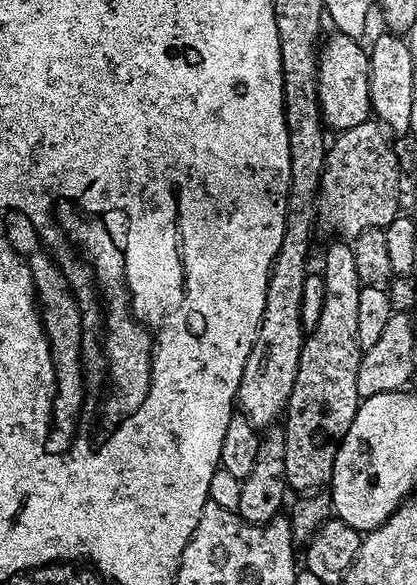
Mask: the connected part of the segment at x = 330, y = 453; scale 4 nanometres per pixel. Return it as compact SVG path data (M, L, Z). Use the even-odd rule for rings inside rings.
M333 240L325 250L325 291L323 308L315 328L305 335L299 356L299 372L291 388L289 404L283 415L285 447L283 464L290 491L312 492L328 487L333 481L333 465L351 420L355 420L359 396L359 364L363 353L359 344L359 292L362 283L355 252L345 240Z

